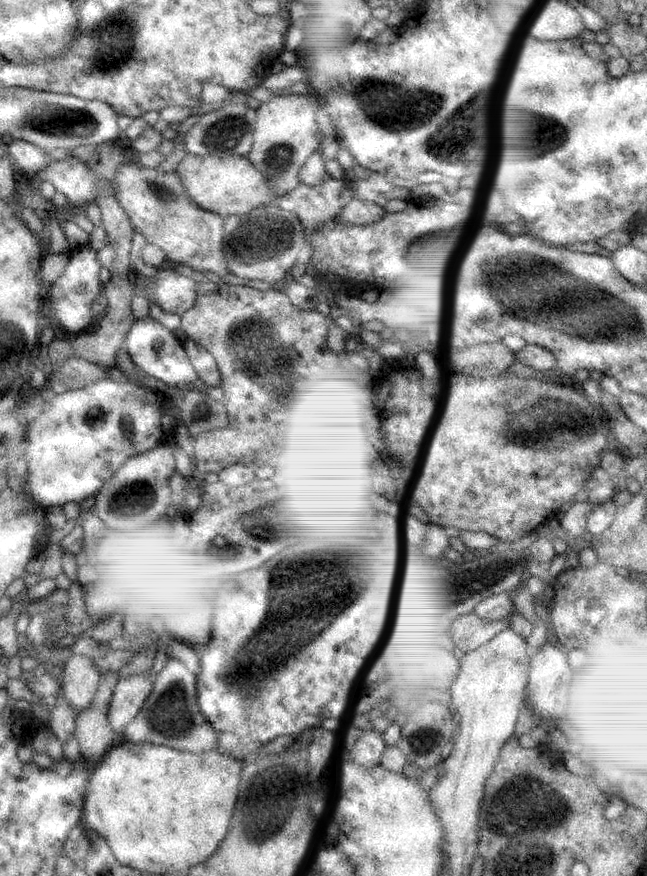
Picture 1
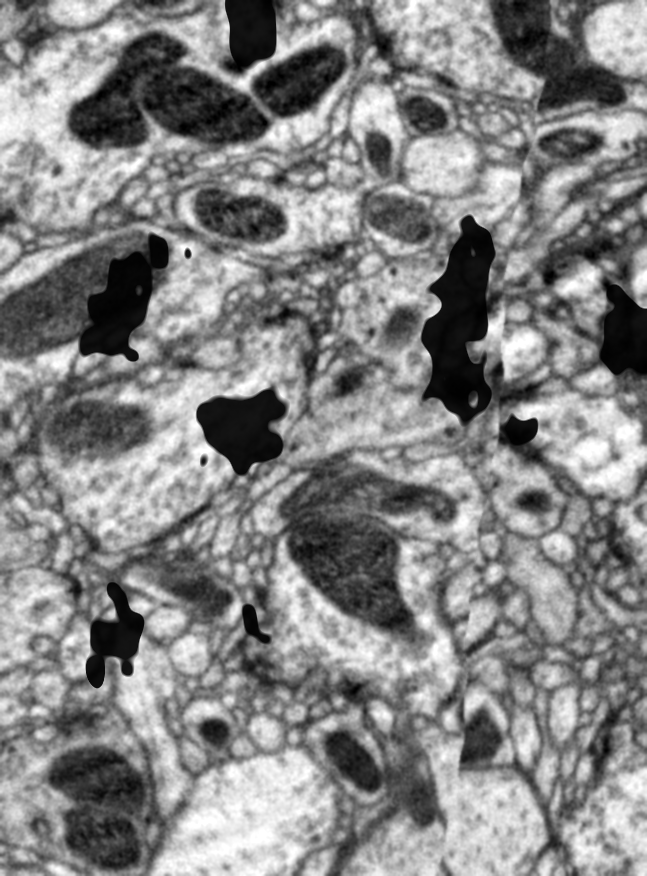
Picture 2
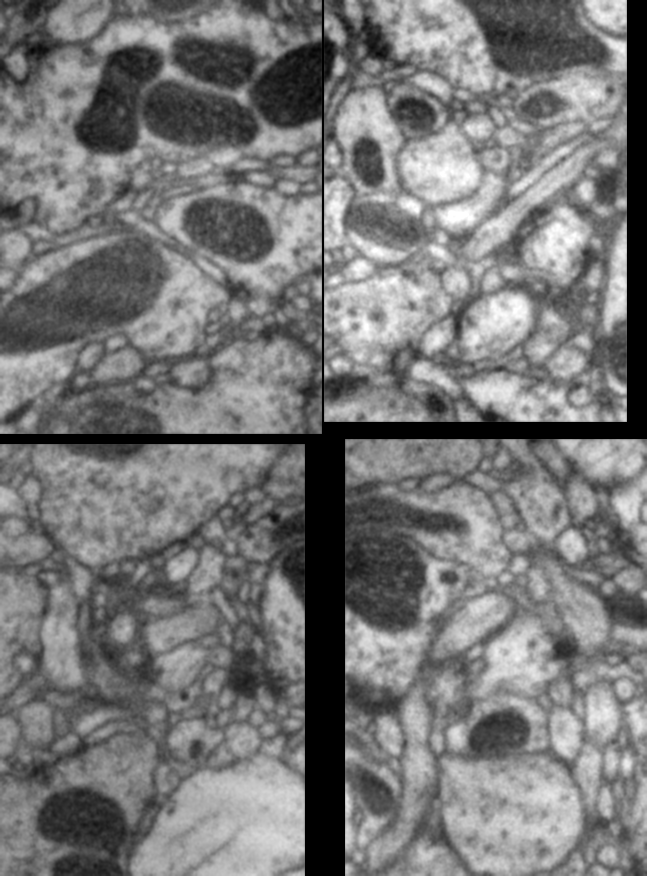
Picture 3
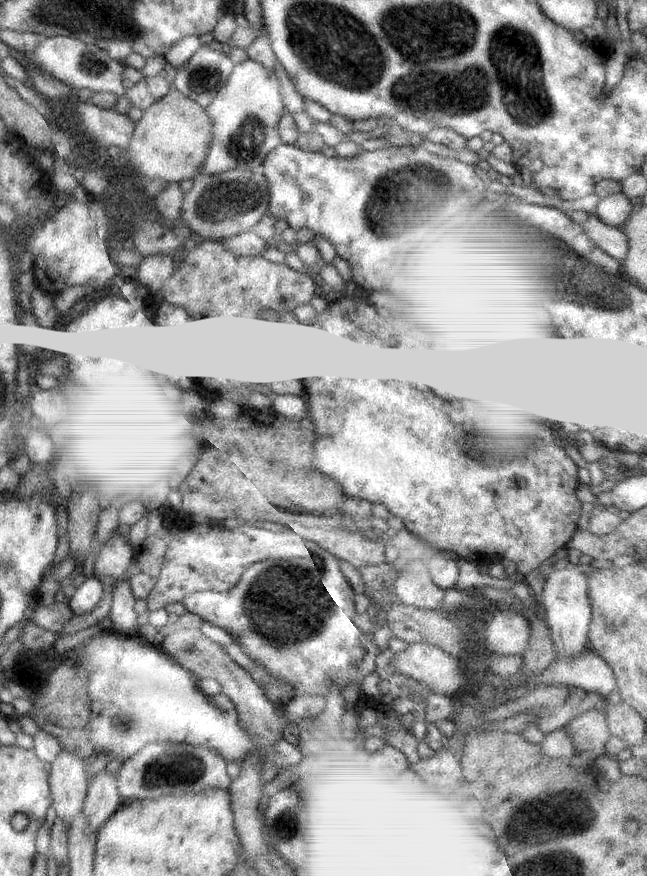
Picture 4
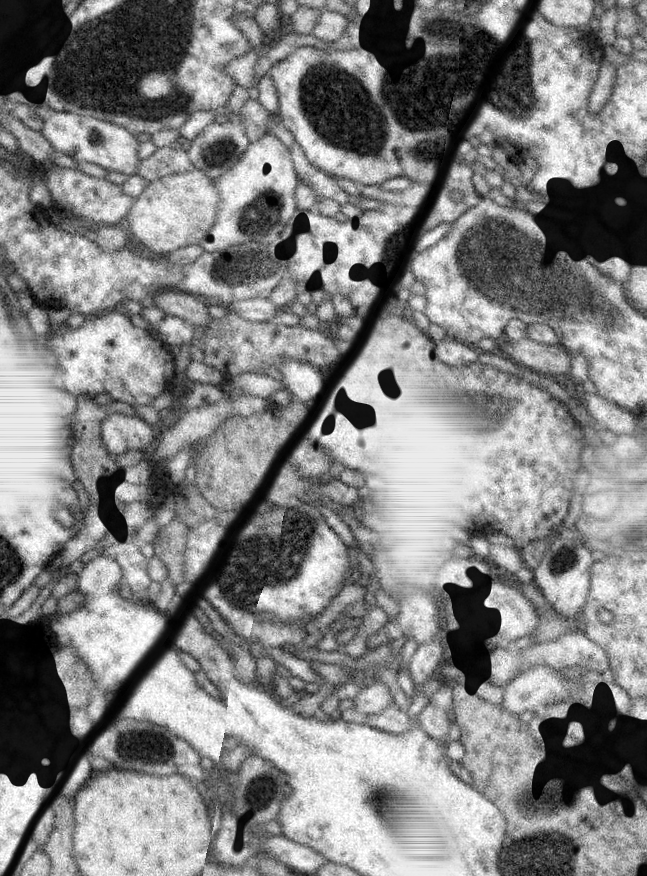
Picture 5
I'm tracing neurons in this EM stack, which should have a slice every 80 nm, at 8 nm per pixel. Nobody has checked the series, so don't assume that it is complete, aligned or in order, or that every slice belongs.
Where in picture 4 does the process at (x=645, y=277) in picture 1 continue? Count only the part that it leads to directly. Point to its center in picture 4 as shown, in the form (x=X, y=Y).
(x=613, y=210)

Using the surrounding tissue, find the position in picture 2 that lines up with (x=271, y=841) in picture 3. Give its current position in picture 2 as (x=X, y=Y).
(x=306, y=826)

